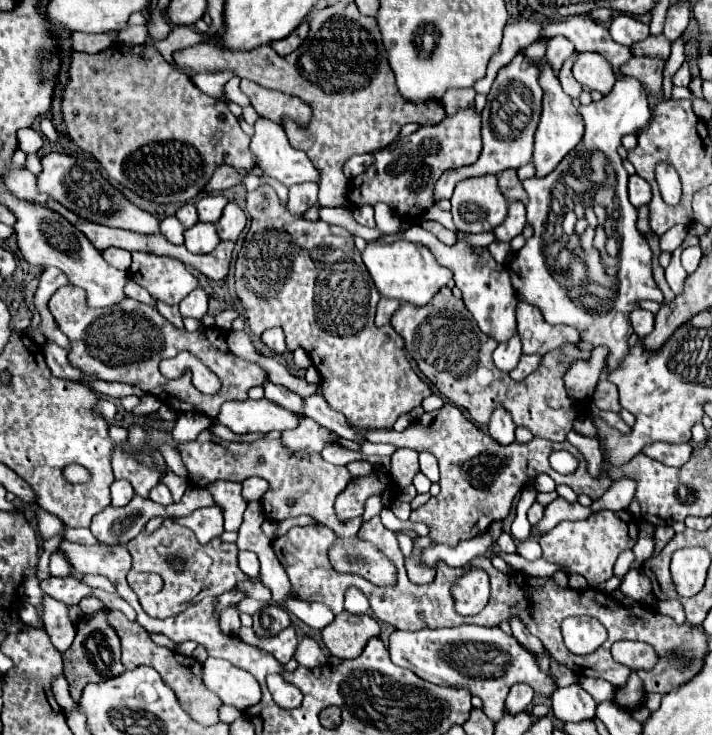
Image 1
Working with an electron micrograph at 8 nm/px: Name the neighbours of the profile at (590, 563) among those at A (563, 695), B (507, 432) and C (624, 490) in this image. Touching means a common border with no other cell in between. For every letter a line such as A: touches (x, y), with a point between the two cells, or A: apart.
A: apart
B: apart
C: touches (610, 510)

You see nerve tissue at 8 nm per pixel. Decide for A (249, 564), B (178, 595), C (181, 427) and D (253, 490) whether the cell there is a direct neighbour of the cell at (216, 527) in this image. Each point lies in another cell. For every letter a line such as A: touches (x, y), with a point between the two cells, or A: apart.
A: apart
B: touches (194, 533)
C: apart
D: apart

